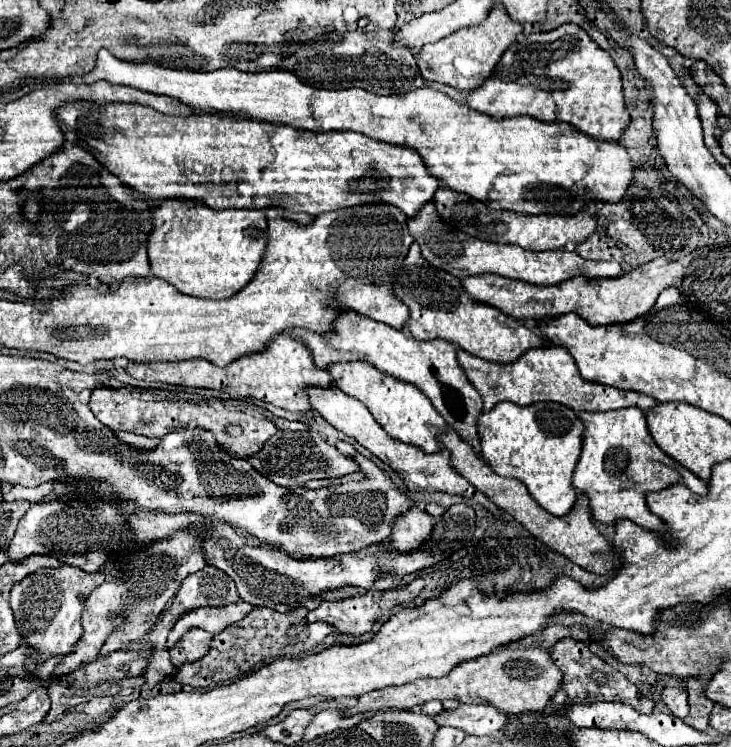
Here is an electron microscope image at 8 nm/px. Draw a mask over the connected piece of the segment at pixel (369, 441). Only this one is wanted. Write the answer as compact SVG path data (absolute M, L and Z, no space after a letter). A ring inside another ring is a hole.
M310 387L306 391L306 395L310 395L310 405L314 411L318 411L332 427L336 427L338 431L346 433L348 437L354 437L362 447L366 447L370 453L374 453L378 459L382 459L384 463L388 463L398 475L400 479L406 483L406 487L410 491L444 491L444 493L456 493L462 497L468 497L474 503L484 505L490 513L500 513L500 509L480 491L476 491L464 477L460 477L452 465L450 465L450 453L448 449L438 449L436 453L424 453L418 447L400 443L398 439L392 439L372 417L372 413L368 411L366 405L362 405L358 399L342 393L340 389L332 387L332 389L320 389L320 387Z

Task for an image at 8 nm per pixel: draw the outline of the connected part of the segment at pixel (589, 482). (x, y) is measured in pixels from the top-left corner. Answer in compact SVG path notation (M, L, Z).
M626 407L606 413L584 411L578 413L578 419L584 423L584 433L582 433L582 455L574 469L572 487L590 499L592 517L596 521L614 525L618 519L630 519L640 527L664 535L666 533L664 523L650 513L644 495L648 491L666 489L674 483L682 483L698 495L706 493L706 483L702 479L698 479L678 461L668 457L654 443L642 409Z

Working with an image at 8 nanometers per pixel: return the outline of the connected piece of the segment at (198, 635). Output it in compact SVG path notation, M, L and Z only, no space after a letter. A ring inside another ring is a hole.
M200 628L190 629L184 635L184 641L180 641L176 649L170 649L172 663L178 667L178 665L186 665L202 659L210 649L212 639L214 639L212 633L204 633Z

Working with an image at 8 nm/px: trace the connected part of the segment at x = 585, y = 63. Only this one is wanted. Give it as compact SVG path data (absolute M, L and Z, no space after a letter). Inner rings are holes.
M572 23L548 33L528 35L520 51L516 51L516 45L510 45L492 75L468 93L464 105L498 119L528 115L544 123L564 121L600 141L618 141L630 123L620 71L610 55L600 49L584 29Z

